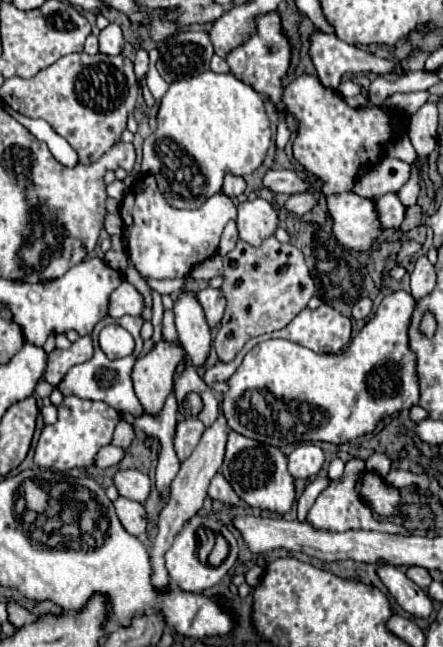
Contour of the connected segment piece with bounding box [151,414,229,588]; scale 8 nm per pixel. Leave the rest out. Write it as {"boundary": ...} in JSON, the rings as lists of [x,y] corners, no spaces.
{"boundary":[[[219,414],[217,422],[205,430],[205,434],[201,436],[197,448],[193,450],[193,454],[181,462],[181,470],[177,472],[175,480],[171,482],[171,490],[169,490],[169,498],[167,498],[167,504],[165,508],[161,510],[161,516],[159,516],[159,532],[157,532],[157,538],[153,542],[153,550],[151,550],[151,564],[153,564],[153,586],[155,588],[163,588],[169,584],[169,574],[165,570],[165,560],[163,560],[163,554],[165,550],[169,550],[169,546],[173,544],[173,538],[179,534],[179,530],[183,528],[183,524],[195,516],[201,506],[203,506],[203,500],[207,498],[207,488],[209,488],[209,482],[211,478],[219,472],[221,464],[223,464],[223,456],[225,456],[225,442],[227,442],[227,422],[225,422],[225,416]]]}

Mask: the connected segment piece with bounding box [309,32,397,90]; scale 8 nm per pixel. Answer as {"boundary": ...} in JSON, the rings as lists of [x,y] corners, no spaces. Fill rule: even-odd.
{"boundary":[[[315,32],[311,36],[311,50],[309,50],[311,58],[313,58],[313,64],[317,68],[317,74],[319,74],[319,82],[329,88],[329,90],[337,90],[339,88],[339,82],[341,82],[341,76],[347,74],[347,72],[371,72],[371,74],[377,74],[377,76],[385,76],[385,74],[397,74],[397,62],[391,60],[391,58],[377,58],[375,54],[367,52],[367,50],[361,50],[357,46],[351,46],[343,40],[339,40],[337,36],[331,36],[331,34],[323,34],[323,32]]]}

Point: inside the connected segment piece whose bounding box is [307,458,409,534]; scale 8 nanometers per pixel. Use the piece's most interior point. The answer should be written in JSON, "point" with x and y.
{"point":[338,508]}

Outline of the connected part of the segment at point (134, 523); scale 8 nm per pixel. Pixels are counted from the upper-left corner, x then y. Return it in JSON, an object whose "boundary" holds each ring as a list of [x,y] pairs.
{"boundary":[[[117,498],[113,502],[115,506],[115,512],[117,512],[117,518],[121,520],[123,528],[133,534],[133,536],[139,536],[145,532],[145,526],[147,526],[147,514],[145,514],[145,508],[139,504],[139,502],[133,502],[133,500],[127,500],[127,498]]]}

